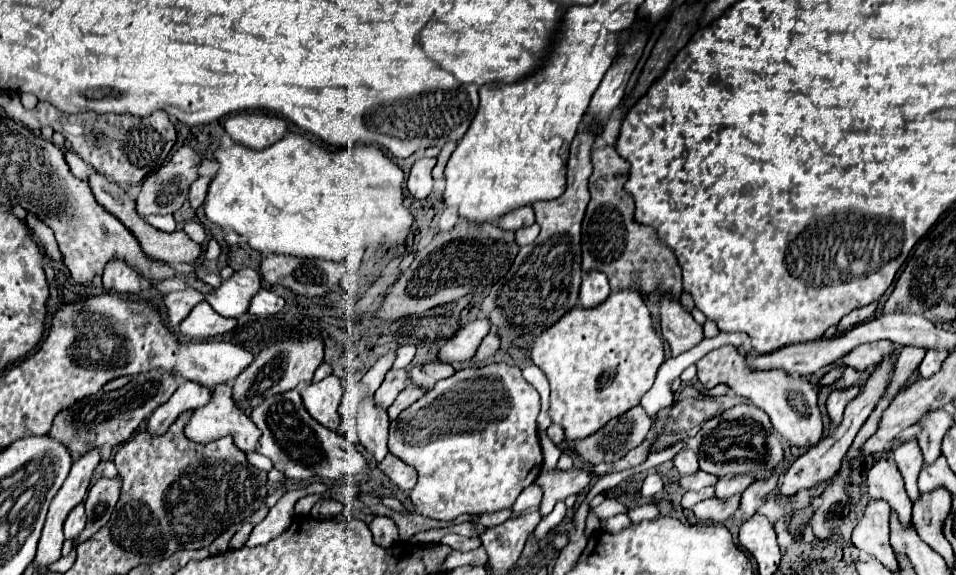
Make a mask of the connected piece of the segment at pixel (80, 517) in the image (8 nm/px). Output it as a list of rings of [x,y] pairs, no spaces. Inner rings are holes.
[[[78,504],[76,508],[72,508],[72,512],[68,514],[66,522],[64,522],[64,536],[66,538],[76,538],[82,528],[86,526],[86,514],[84,514],[84,504]]]

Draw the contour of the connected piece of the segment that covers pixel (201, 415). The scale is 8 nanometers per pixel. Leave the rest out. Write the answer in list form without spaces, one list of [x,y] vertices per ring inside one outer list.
[[[218,384],[218,388],[212,390],[212,398],[208,404],[204,404],[202,408],[196,408],[184,428],[184,434],[188,440],[194,440],[198,444],[210,444],[222,436],[232,436],[236,446],[244,452],[254,450],[260,432],[256,428],[256,424],[252,424],[252,420],[244,414],[242,408],[238,408],[238,404],[232,398],[232,388],[228,384]]]

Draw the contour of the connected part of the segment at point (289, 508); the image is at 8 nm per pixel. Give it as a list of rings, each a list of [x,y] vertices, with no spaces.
[[[290,490],[286,492],[276,506],[272,506],[272,510],[268,512],[268,516],[254,526],[250,540],[246,542],[246,546],[260,546],[260,544],[268,544],[272,538],[280,536],[292,522],[294,518],[294,504],[296,500],[300,500],[302,496],[306,496],[306,490]]]

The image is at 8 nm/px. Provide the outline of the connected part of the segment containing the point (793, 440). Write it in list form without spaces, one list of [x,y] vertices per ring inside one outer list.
[[[722,346],[714,352],[708,352],[702,360],[696,362],[696,368],[696,378],[702,382],[704,388],[726,384],[734,394],[764,410],[770,416],[772,426],[790,444],[798,448],[808,448],[822,440],[822,418],[816,404],[816,390],[802,376],[790,376],[782,370],[752,370],[746,362],[746,356],[738,354],[734,346]]]

